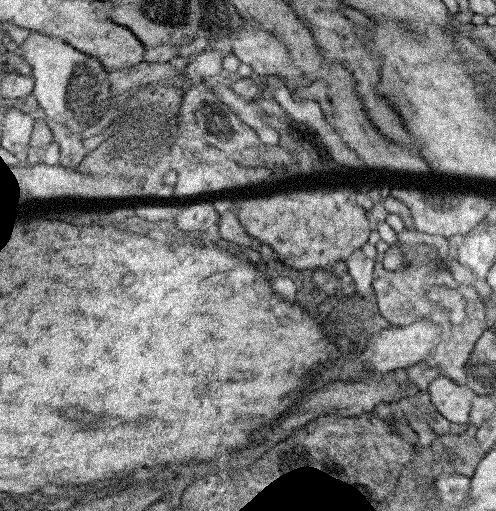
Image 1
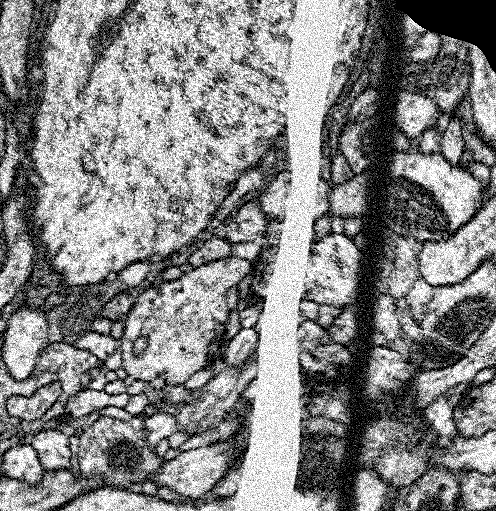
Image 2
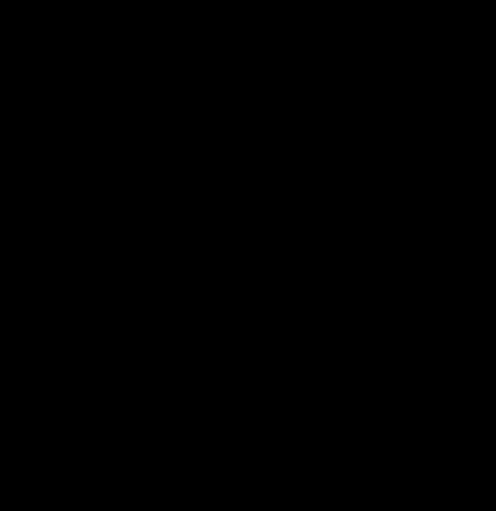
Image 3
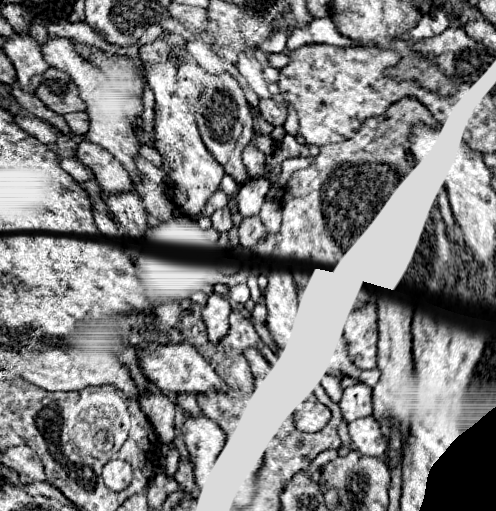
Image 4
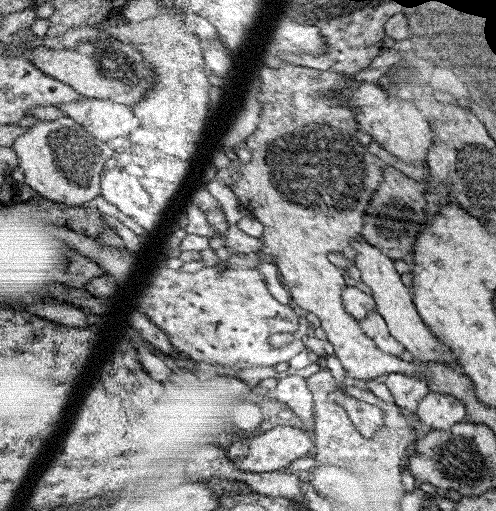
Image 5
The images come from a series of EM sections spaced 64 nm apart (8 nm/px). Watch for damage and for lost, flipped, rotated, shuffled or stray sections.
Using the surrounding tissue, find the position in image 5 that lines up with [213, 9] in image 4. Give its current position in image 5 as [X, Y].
[141, 122]

